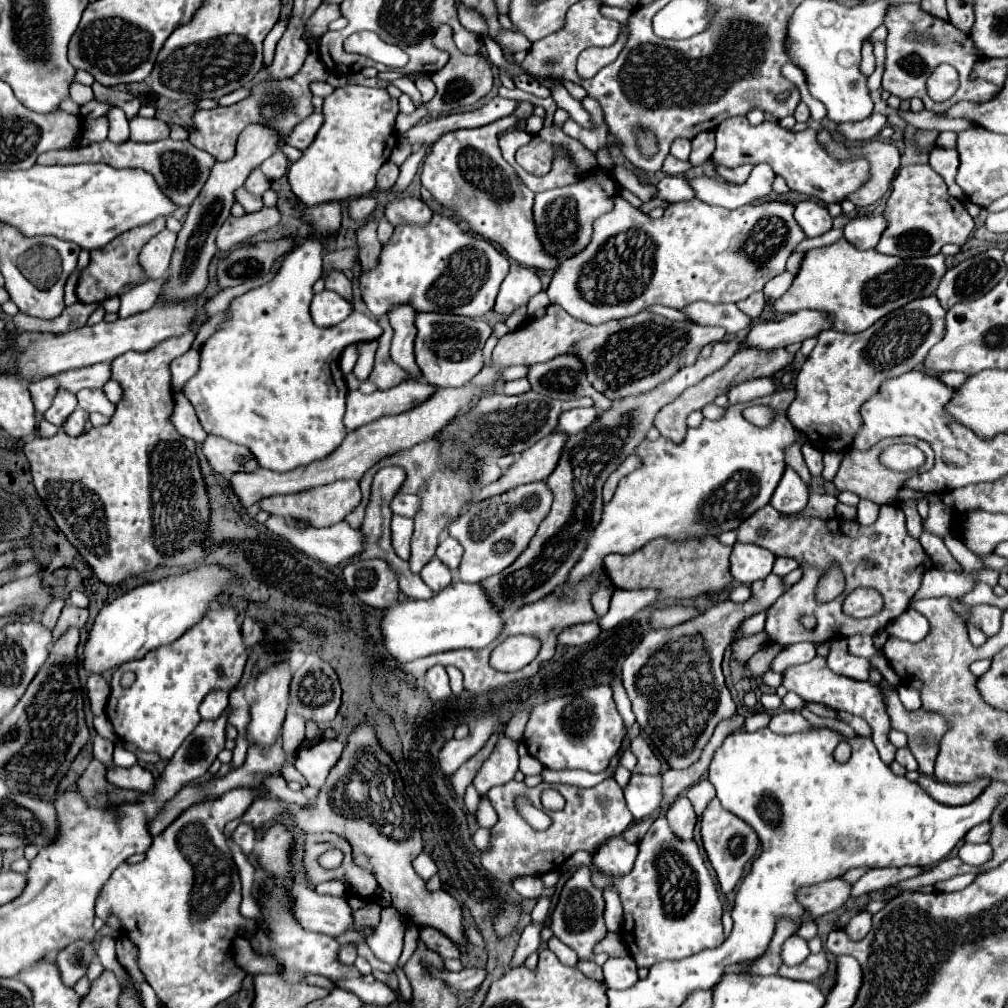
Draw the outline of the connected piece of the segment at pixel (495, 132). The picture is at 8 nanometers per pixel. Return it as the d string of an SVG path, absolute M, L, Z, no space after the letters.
M510 115L485 127L445 133L425 155L421 183L443 207L451 209L457 219L463 219L473 233L499 245L513 261L533 269L557 269L559 261L547 255L537 239L531 211L535 193L523 185L515 169L503 159L497 143L499 133L515 127L517 121Z

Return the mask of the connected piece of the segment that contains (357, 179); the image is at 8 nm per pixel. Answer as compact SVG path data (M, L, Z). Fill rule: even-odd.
M345 85L325 97L323 127L309 149L303 151L303 155L291 163L287 171L295 197L303 205L321 205L371 193L379 167L389 161L389 155L397 145L397 113L397 99L391 99L385 89Z

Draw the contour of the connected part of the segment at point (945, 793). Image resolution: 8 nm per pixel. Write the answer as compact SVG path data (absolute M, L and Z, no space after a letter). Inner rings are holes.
M919 775L919 785L931 795L935 797L939 803L945 803L945 805L967 805L971 803L975 797L979 797L983 793L983 789L989 787L989 777L981 777L981 779L975 779L971 783L965 783L965 785L949 785L949 783L941 783L941 781L935 781L933 777L929 775Z

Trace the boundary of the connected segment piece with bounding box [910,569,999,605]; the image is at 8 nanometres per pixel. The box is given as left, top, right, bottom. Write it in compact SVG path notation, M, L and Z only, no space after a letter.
M929 569L925 575L923 575L923 581L921 581L921 587L916 592L916 594L912 597L910 601L910 605L912 601L915 599L924 599L936 596L947 596L951 597L951 599L957 599L957 597L963 597L963 595L967 595L971 589L973 589L973 583L975 581L985 581L985 583L989 583L989 585L997 585L997 577L999 577L999 571L995 571L995 569L981 569L981 571L973 571L973 573L965 573L965 575L957 575L957 573L947 573L947 571L937 571L937 569Z

